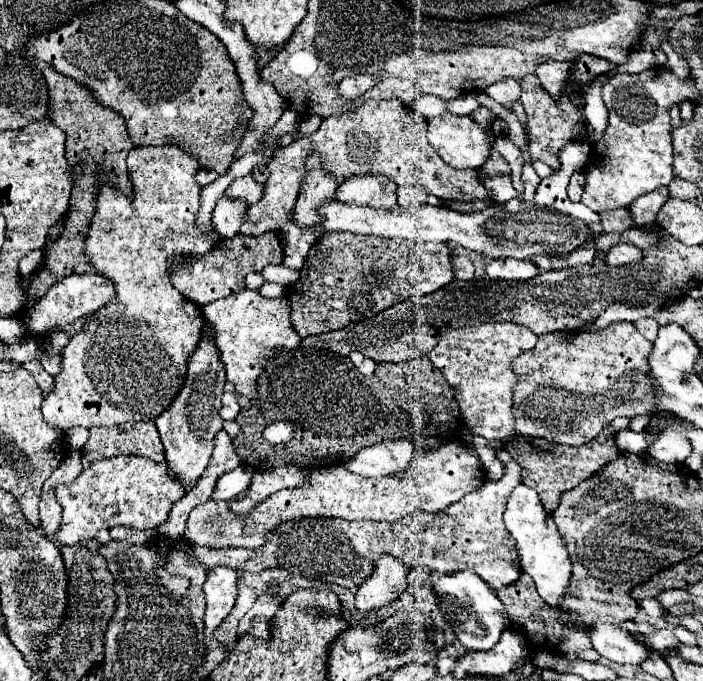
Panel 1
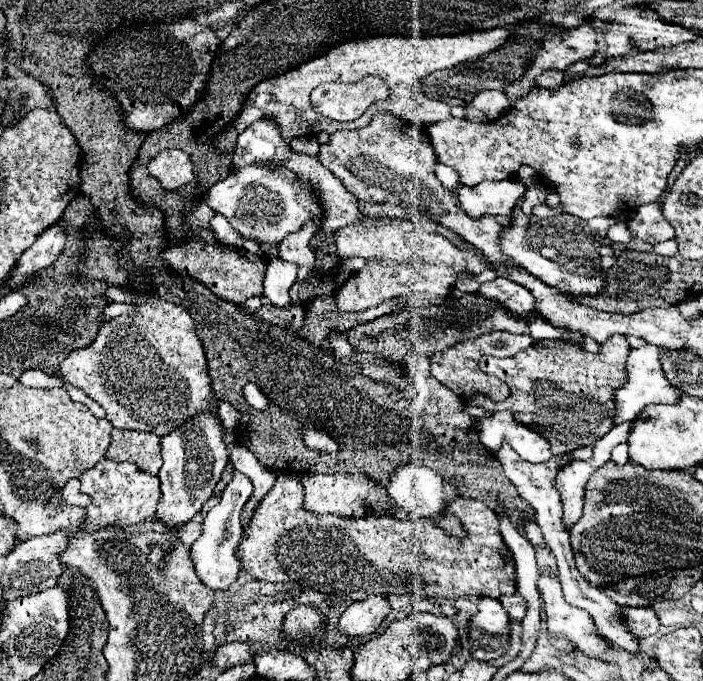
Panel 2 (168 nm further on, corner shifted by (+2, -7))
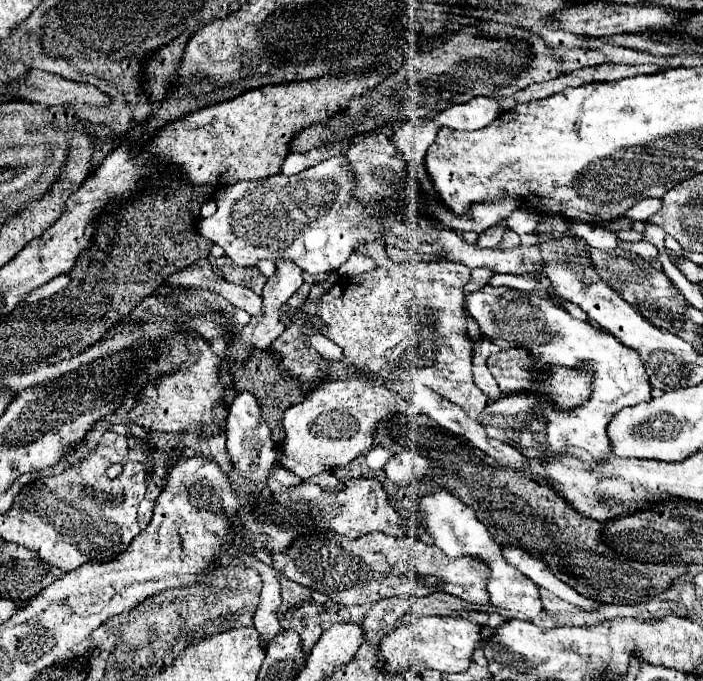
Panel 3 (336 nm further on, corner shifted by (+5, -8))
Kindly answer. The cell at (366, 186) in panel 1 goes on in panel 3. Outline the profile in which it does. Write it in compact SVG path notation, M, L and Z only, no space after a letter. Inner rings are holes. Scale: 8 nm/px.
M368 243L360 247L362 255L372 257L378 263L378 269L362 275L352 277L340 277L336 285L326 291L318 301L306 299L298 305L298 317L304 315L306 323L314 327L320 335L328 337L342 349L342 359L330 363L320 353L310 349L304 341L304 329L302 319L294 321L298 323L298 329L294 329L294 323L284 329L284 333L270 345L270 351L278 357L278 367L288 379L296 379L298 387L308 393L316 385L320 385L322 379L328 381L344 381L350 379L350 369L368 373L372 377L382 377L390 383L410 383L410 385L424 385L428 389L434 389L434 393L442 395L444 399L456 403L462 407L470 417L476 419L480 411L484 409L484 403L488 403L488 397L476 387L472 377L472 341L466 335L466 311L464 311L464 291L462 287L470 279L470 269L456 261L440 261L440 263L392 263L384 251L384 245ZM314 317L318 317L326 327L316 327Z

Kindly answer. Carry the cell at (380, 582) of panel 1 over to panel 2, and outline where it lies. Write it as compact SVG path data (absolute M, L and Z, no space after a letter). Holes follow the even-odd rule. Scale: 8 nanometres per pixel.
M369 596L367 600L353 602L339 618L339 630L347 636L373 634L379 624L391 612L391 604L385 596Z

